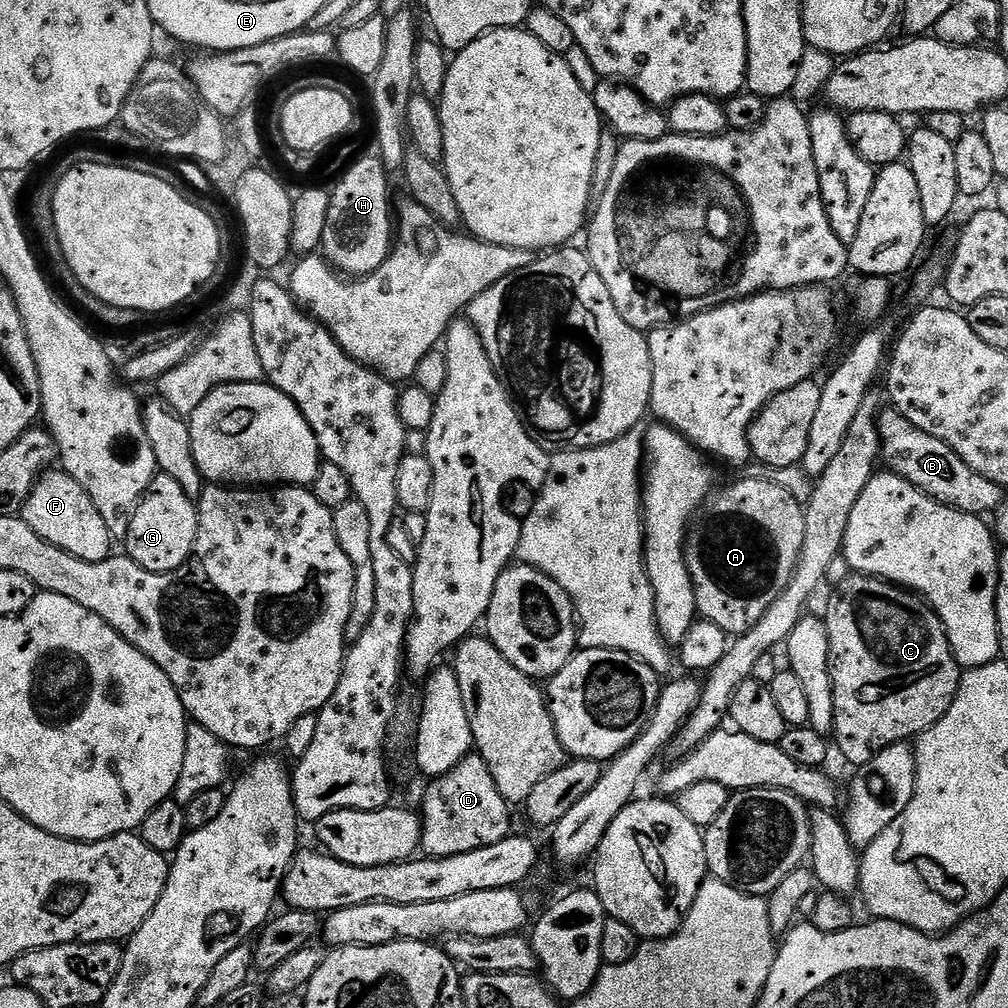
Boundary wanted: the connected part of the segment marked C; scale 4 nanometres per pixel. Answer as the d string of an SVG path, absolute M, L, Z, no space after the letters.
M849 575L835 589L836 601L832 609L826 615L828 625L828 637L830 638L830 666L832 667L832 689L834 690L834 744L840 747L840 752L855 766L868 764L882 750L886 750L895 744L902 744L920 736L930 726L937 724L950 710L954 698L960 689L960 677L962 669L954 654L950 650L950 642L946 638L946 630L942 626L940 616L928 604L928 601L917 596L915 592L909 592L907 588L901 588L895 584L889 584L887 580L879 580L876 576Z

